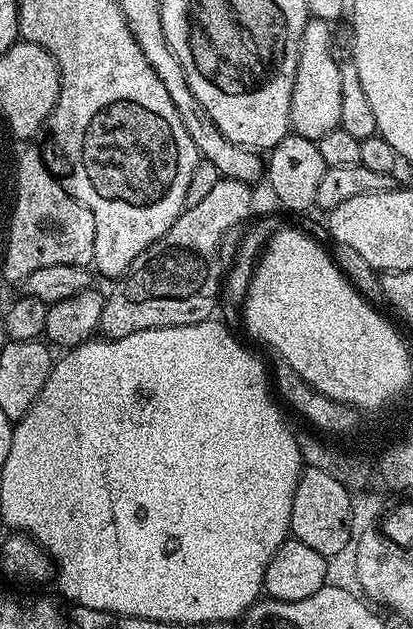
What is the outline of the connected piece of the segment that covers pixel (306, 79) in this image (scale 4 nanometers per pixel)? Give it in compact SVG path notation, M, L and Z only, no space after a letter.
M309 19L302 35L298 55L296 82L292 90L290 122L297 135L309 140L319 140L328 130L339 128L340 122L340 70L334 58L332 28L325 20Z

